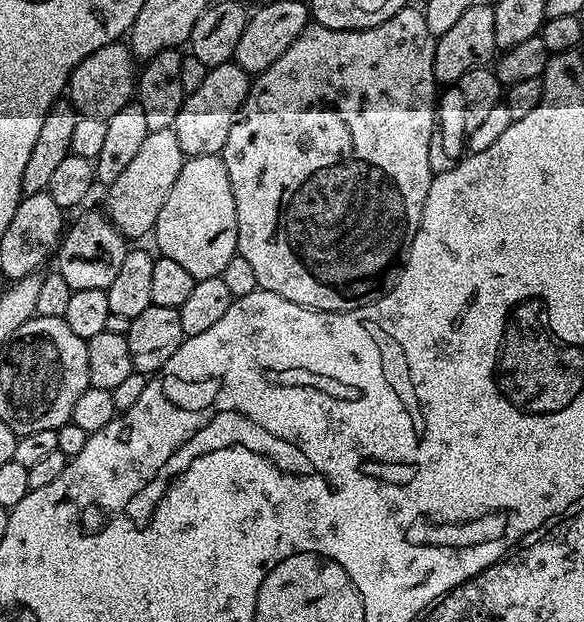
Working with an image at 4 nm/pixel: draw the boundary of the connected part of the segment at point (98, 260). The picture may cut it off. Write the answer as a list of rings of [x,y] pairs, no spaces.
[[[103,211],[83,212],[73,224],[71,221],[67,225],[64,235],[60,237],[60,246],[54,253],[54,271],[62,276],[73,292],[106,290],[126,259],[130,244]]]

